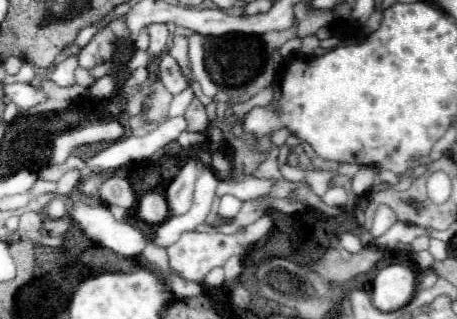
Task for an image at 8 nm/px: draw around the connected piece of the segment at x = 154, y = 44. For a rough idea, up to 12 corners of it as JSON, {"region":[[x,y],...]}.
{"region":[[151,24],[149,56],[159,56],[165,50],[167,26]]}

